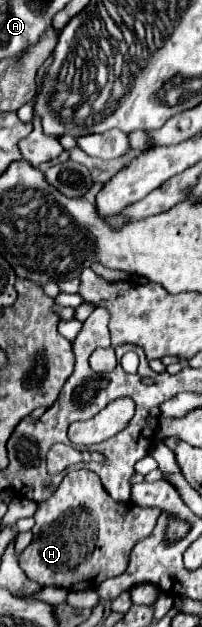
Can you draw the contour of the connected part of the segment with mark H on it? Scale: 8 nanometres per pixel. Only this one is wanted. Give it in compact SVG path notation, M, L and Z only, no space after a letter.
M86 468L70 470L56 492L50 496L50 500L38 504L38 510L34 512L36 524L32 528L34 538L32 544L20 554L20 568L30 580L42 586L56 586L66 590L96 590L104 580L114 578L128 568L132 548L154 530L158 514L158 508L140 508L132 502L114 502L110 494L106 494L94 472Z

